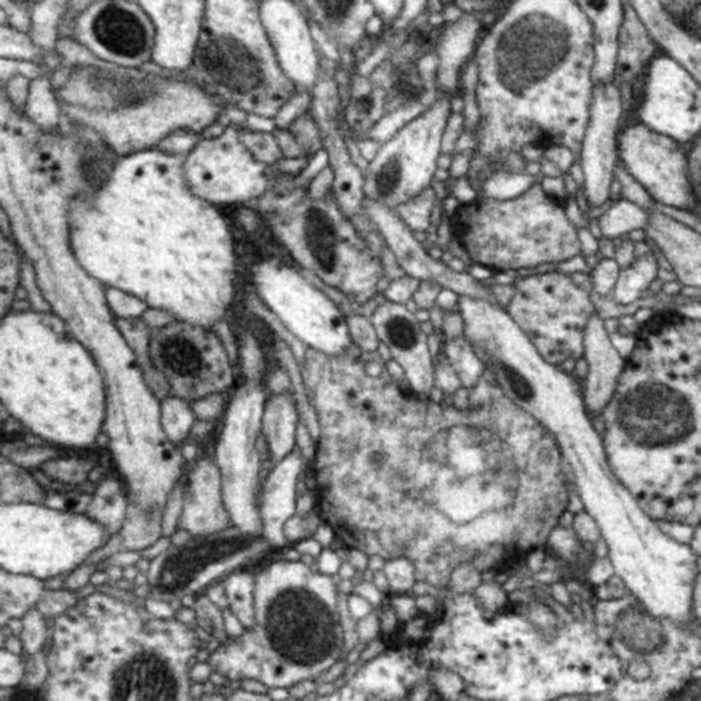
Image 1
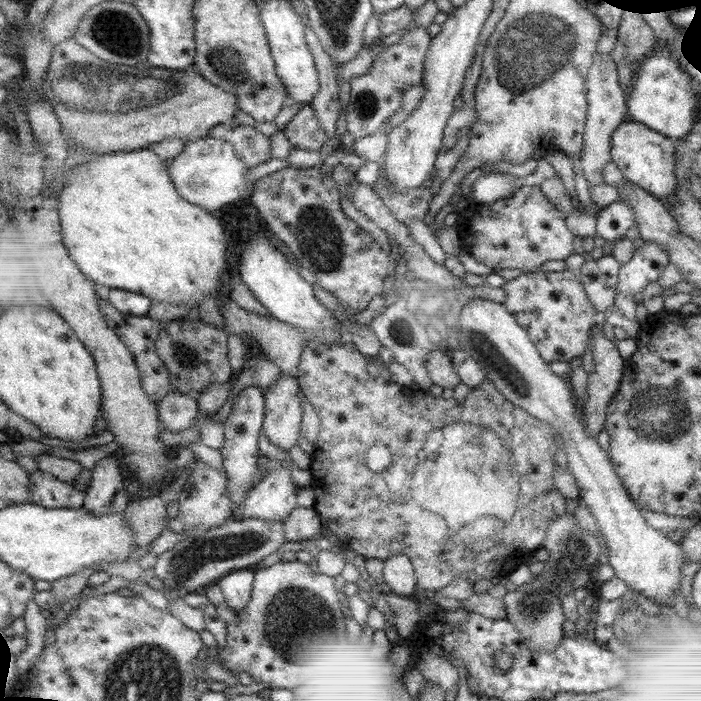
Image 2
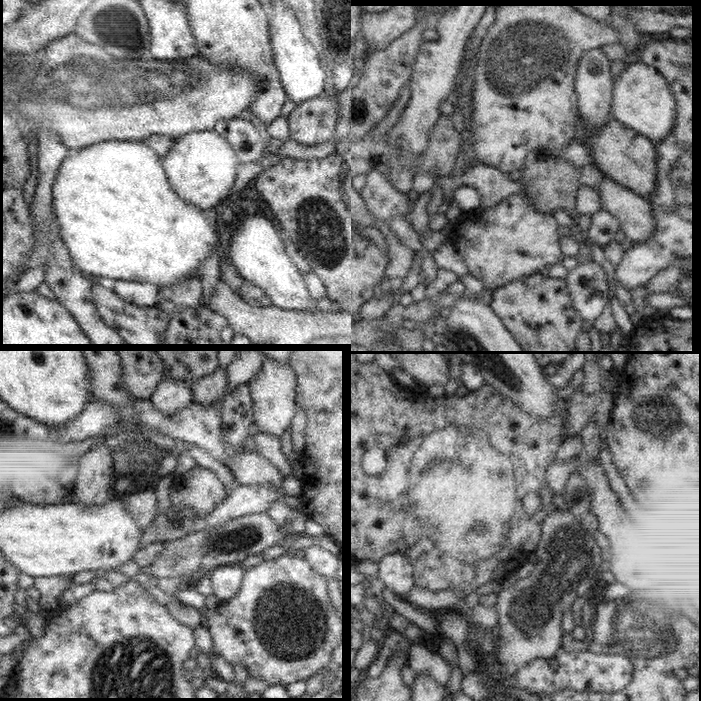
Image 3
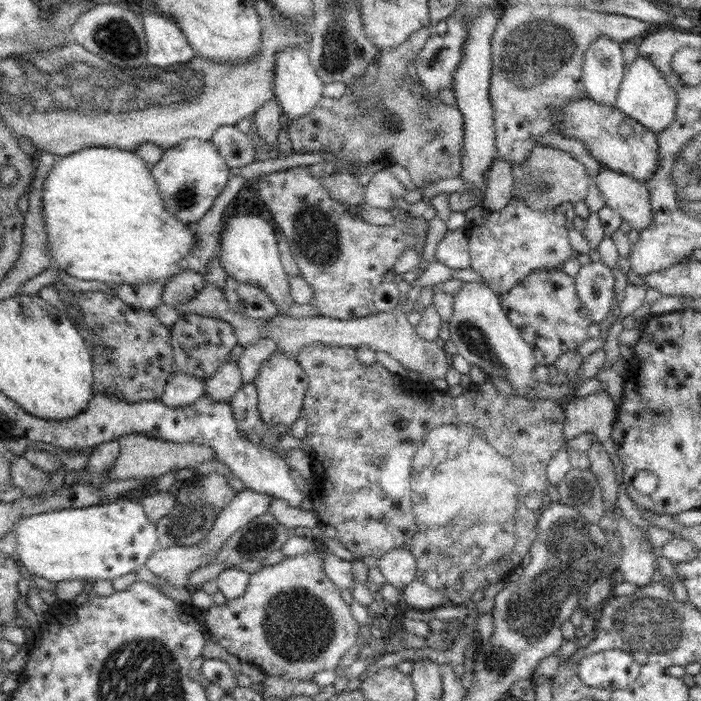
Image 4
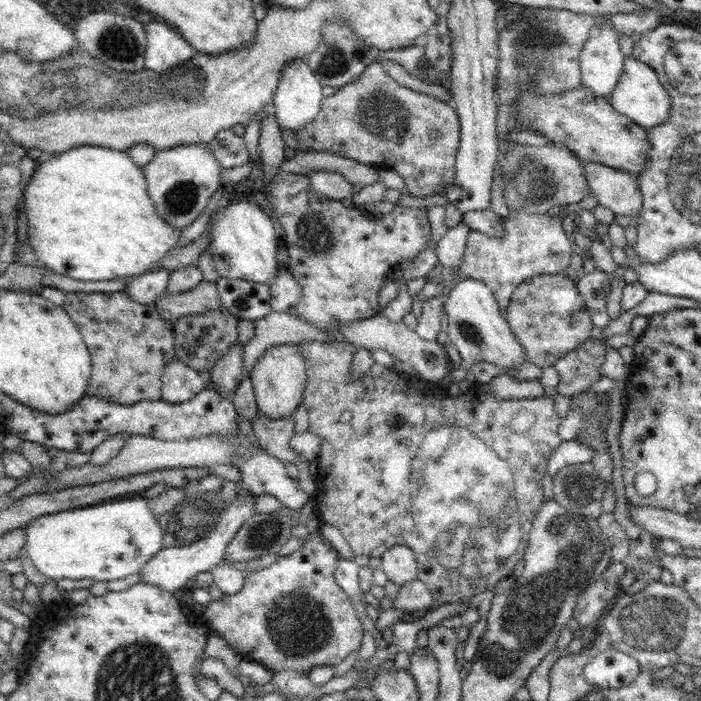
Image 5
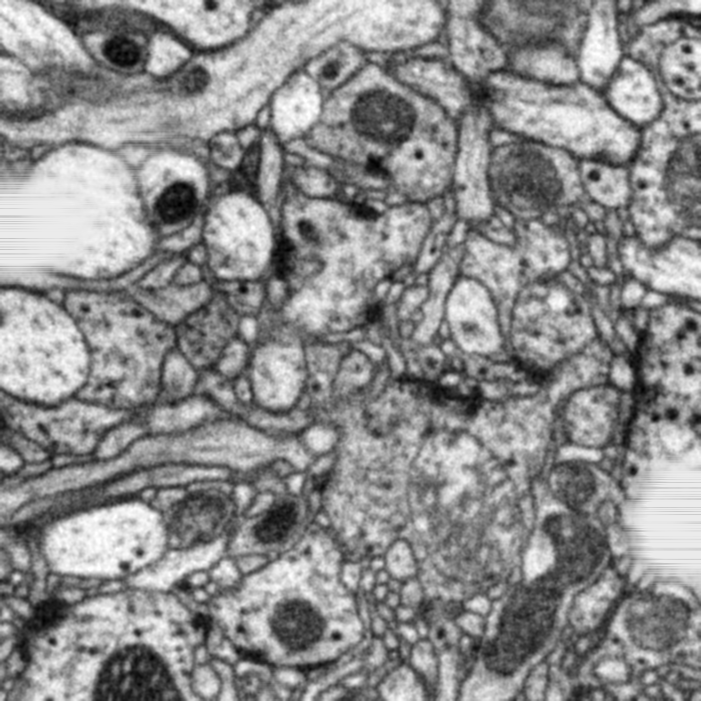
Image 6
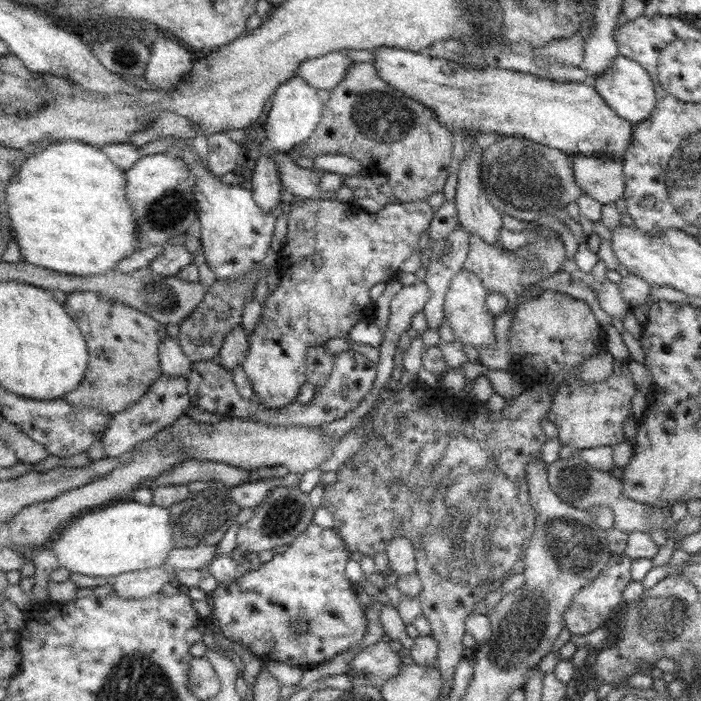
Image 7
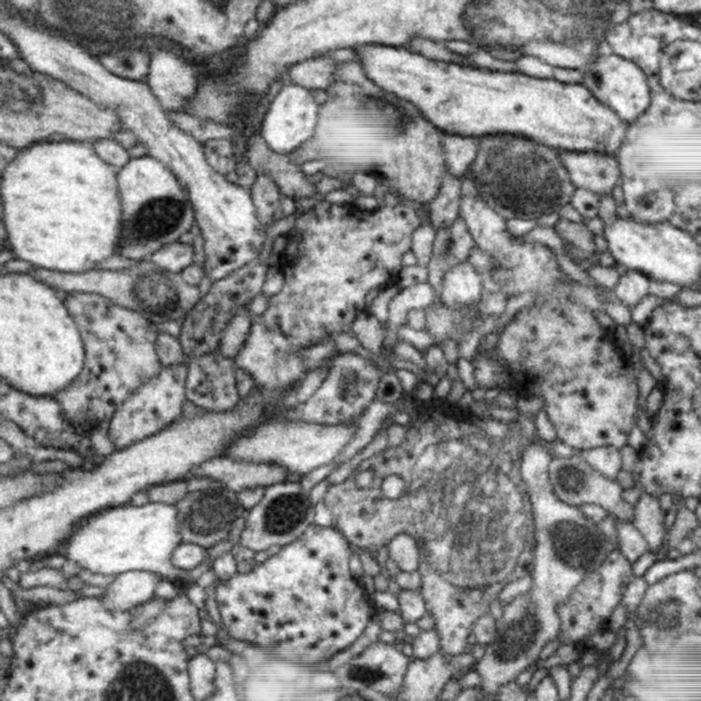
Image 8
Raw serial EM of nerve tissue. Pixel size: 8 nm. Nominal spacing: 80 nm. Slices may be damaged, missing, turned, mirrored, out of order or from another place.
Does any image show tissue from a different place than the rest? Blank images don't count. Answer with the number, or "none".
none

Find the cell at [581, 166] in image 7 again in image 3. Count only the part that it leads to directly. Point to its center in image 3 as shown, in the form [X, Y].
[632, 211]

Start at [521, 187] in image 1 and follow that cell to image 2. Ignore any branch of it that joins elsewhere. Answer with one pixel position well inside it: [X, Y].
[491, 188]

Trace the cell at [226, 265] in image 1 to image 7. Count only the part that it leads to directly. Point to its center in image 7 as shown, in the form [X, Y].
[69, 206]

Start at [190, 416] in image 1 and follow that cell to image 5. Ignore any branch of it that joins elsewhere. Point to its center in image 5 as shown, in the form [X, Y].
[182, 383]

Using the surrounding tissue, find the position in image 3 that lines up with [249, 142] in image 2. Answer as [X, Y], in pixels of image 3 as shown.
[251, 135]

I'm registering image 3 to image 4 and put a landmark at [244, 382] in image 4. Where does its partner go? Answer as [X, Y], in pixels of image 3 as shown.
[235, 379]

